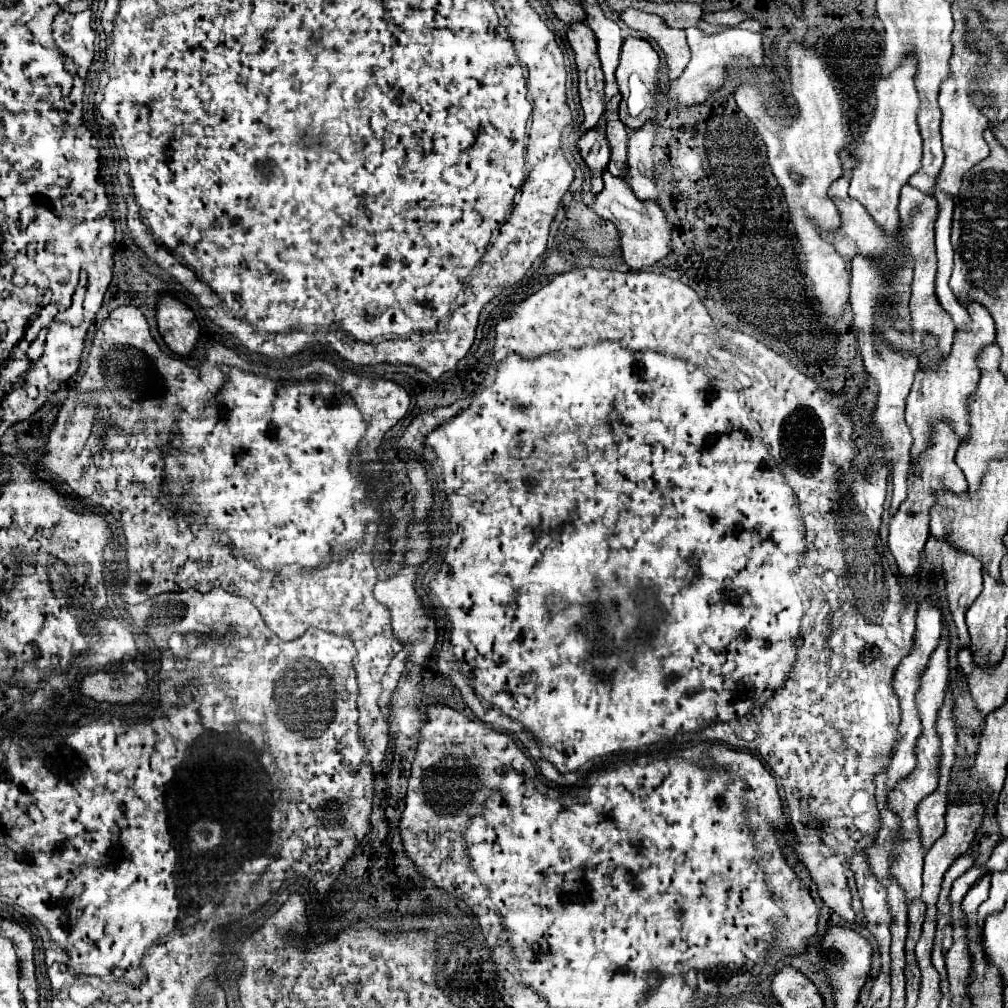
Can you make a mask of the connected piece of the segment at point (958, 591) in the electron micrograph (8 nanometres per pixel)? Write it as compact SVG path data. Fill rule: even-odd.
M929 538L925 544L925 552L921 555L921 568L920 571L928 573L931 571L932 566L935 570L941 570L941 576L945 580L945 594L947 594L947 602L949 602L949 612L953 616L953 622L957 626L957 634L959 634L959 646L967 648L969 646L969 632L967 632L967 624L965 624L965 612L967 608L975 602L975 598L979 596L979 592L983 590L983 576L981 576L981 564L979 560L971 558L969 554L961 554L957 552L953 546L949 546L945 540L935 540ZM927 560L931 562L927 562Z

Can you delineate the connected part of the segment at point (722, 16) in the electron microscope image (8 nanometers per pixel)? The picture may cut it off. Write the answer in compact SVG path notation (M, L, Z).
M727 10L727 12L711 12L711 14L705 14L703 20L711 22L711 24L725 24L725 26L737 26L741 20L749 18L747 14L739 12L739 10Z

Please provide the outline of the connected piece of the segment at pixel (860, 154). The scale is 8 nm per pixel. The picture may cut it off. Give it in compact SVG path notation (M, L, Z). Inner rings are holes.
M907 56L907 60L887 80L879 80L875 90L877 106L873 120L863 134L861 144L851 152L851 156L857 160L857 166L853 168L849 196L859 200L875 218L875 222L887 232L895 232L895 228L899 228L899 192L921 164L921 136L915 120L919 96L913 84L913 76L915 60Z

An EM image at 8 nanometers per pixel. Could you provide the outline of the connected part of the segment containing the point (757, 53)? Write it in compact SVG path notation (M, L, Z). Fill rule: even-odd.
M687 28L685 32L691 48L691 60L683 70L683 74L669 86L669 100L675 102L675 106L693 106L705 102L711 92L721 88L725 80L725 68L733 62L733 58L745 56L751 60L751 66L763 64L763 48L759 32L749 32L741 28L727 28L719 34L705 34L699 28Z

